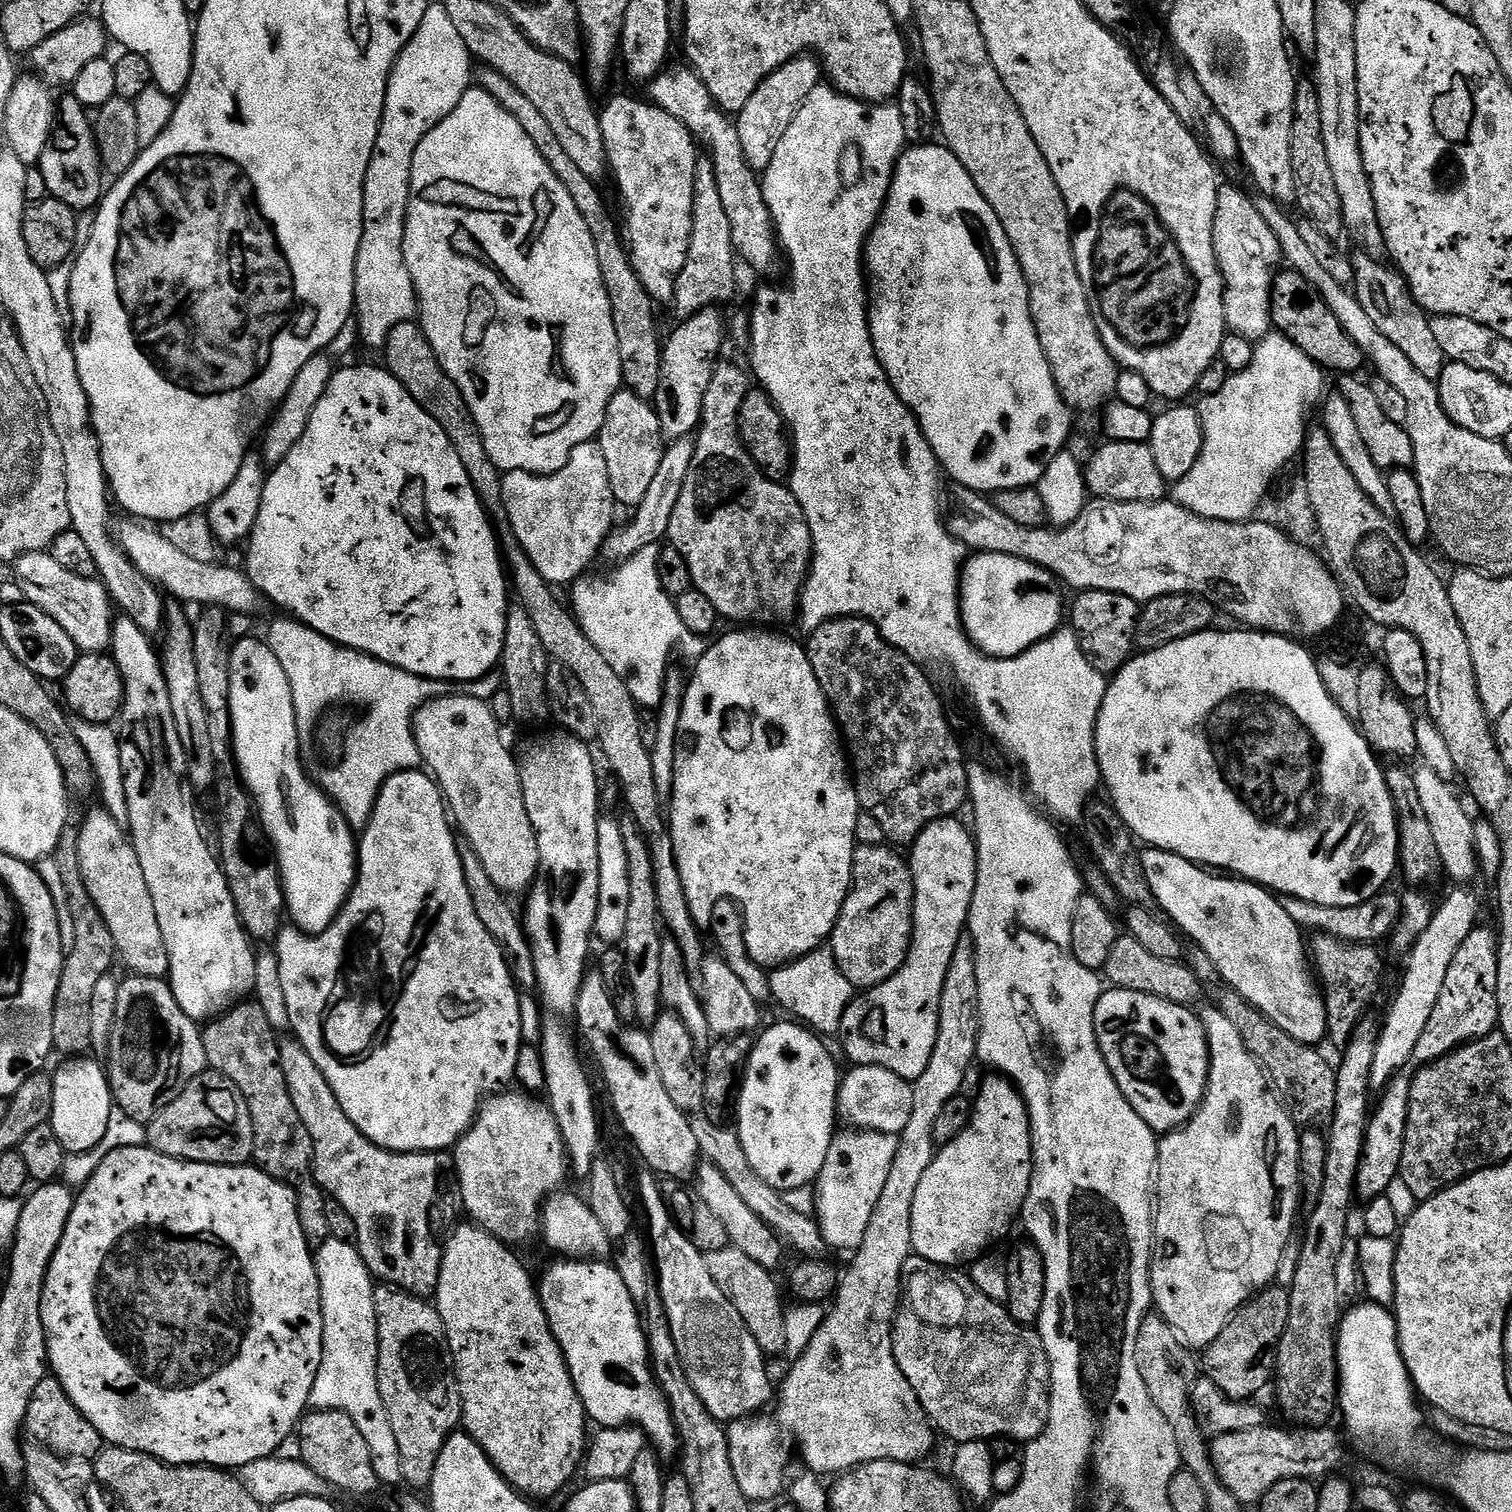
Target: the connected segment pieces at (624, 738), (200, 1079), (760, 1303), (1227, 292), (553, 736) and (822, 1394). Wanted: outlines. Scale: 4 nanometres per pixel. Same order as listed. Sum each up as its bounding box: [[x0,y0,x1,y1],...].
[[382,322,706,970],[146,1070,255,1165],[704,1246,787,1358],[1212,187,1282,342],[518,730,602,1017],[726,934,980,1502]]

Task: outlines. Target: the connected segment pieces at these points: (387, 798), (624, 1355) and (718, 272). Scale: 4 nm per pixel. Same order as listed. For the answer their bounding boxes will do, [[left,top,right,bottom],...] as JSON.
[[274,771,521,1153],[538,1258,678,1457],[671,158,736,318]]

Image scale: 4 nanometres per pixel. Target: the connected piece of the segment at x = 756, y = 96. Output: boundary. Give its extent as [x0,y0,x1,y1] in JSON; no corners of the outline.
[735,54,822,173]

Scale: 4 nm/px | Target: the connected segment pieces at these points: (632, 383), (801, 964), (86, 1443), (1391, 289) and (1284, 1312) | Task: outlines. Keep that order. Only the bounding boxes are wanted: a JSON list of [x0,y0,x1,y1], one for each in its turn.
[[474,66,662,401],[769,946,854,1065],[22,1374,105,1462],[1352,254,1446,381],[1202,1286,1290,1401]]

